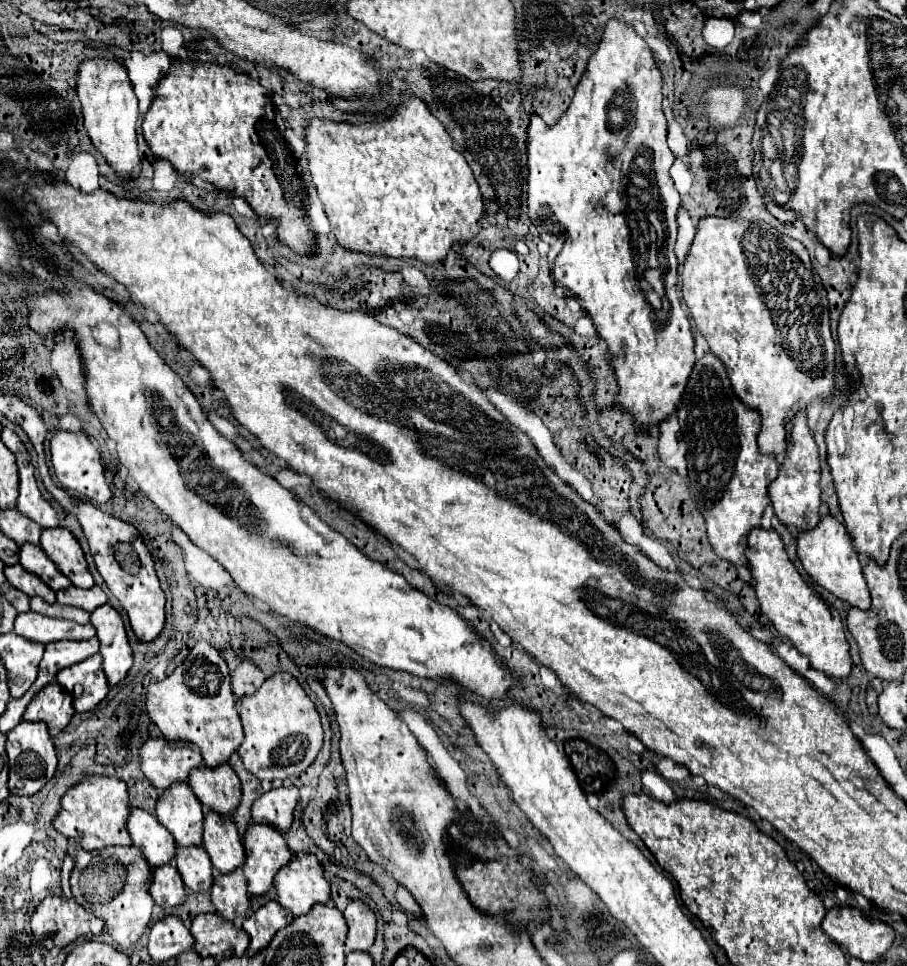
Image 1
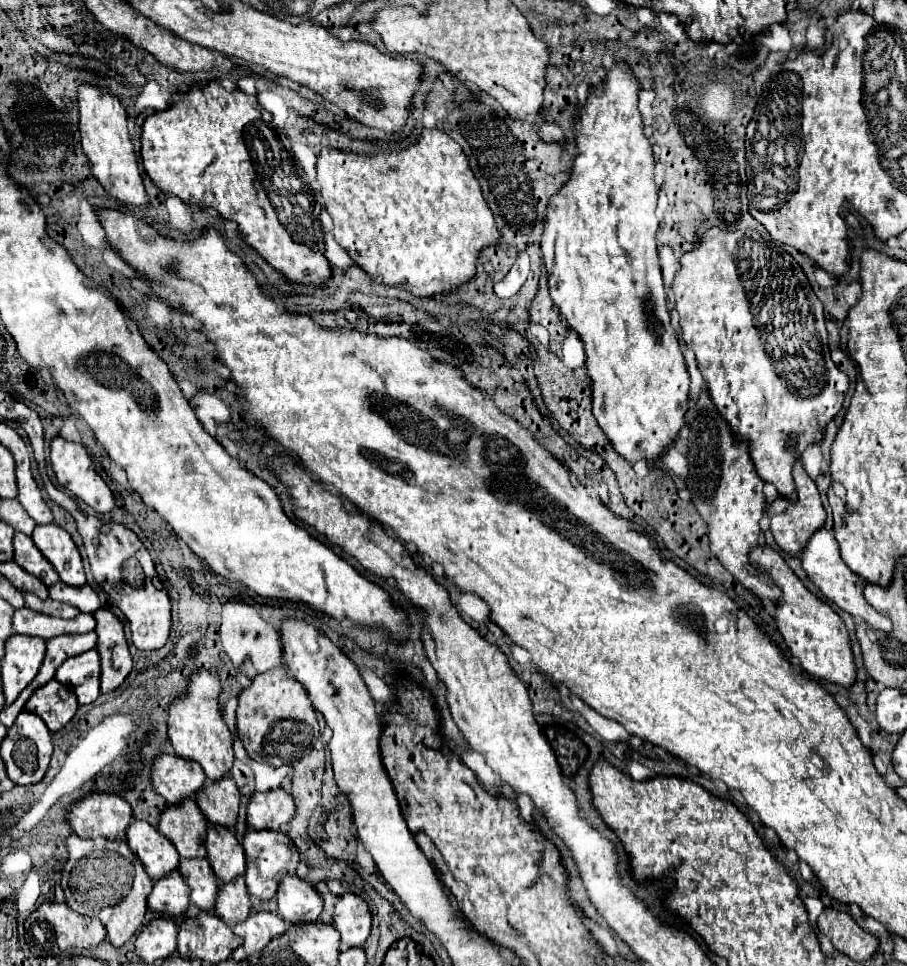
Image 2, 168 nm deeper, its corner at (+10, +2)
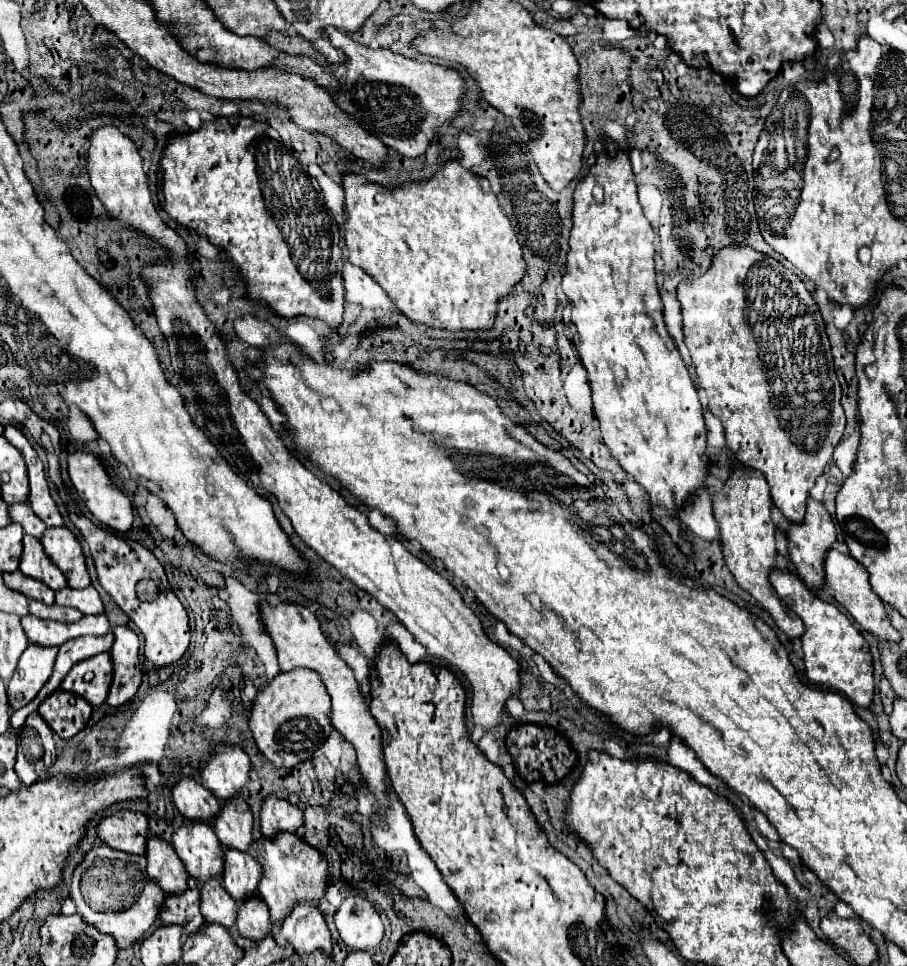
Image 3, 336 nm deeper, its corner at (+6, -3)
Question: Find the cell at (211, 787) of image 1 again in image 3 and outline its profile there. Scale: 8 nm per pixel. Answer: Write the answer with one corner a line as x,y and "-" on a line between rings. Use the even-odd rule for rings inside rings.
237,797
223,805
221,813
213,821
215,835
227,849
249,851
253,843
253,815
249,805
245,803
245,811
237,807

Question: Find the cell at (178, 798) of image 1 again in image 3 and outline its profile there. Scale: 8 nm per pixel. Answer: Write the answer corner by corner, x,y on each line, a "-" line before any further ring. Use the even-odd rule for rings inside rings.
195,821
179,827
173,835
173,847
185,871
193,879
205,881
221,877
225,849
221,847
217,835
213,835
211,825

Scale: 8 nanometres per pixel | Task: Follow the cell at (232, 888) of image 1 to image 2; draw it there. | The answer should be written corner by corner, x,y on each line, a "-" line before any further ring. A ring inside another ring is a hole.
241,876
235,878
233,882
227,882
221,886
213,912
223,922
227,922
233,928
237,922
247,918
249,910
251,910
251,900
247,896
247,888
245,888
245,882

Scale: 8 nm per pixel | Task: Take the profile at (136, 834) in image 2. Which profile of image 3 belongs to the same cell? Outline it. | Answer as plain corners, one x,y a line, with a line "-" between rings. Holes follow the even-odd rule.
149,837
147,841
147,871
149,877
165,891
165,895
181,895
189,875
175,849
161,837

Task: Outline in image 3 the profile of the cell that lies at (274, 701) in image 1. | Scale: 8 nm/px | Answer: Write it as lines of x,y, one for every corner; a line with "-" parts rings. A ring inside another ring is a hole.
293,669
279,673
267,683
253,701
249,727
259,751
277,767
293,767
313,755
315,743
325,743
333,725
329,723
329,695
321,677
311,669

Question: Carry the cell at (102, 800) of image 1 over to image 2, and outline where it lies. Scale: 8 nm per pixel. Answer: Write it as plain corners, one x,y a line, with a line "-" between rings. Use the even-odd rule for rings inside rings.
89,792
77,802
69,804
65,808
65,820
69,828
85,840
93,838
107,838
107,840
125,840
125,830
131,824
131,806
127,800
119,798
117,794
107,794
107,792

